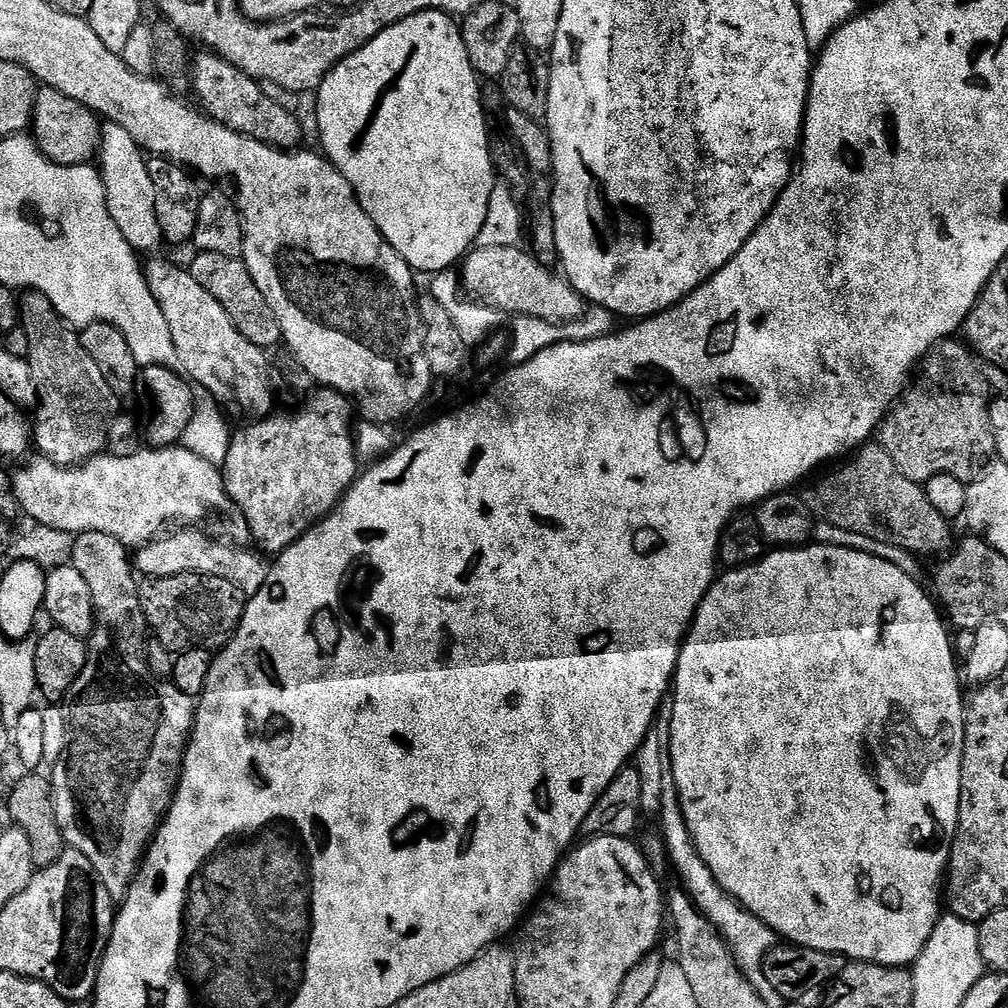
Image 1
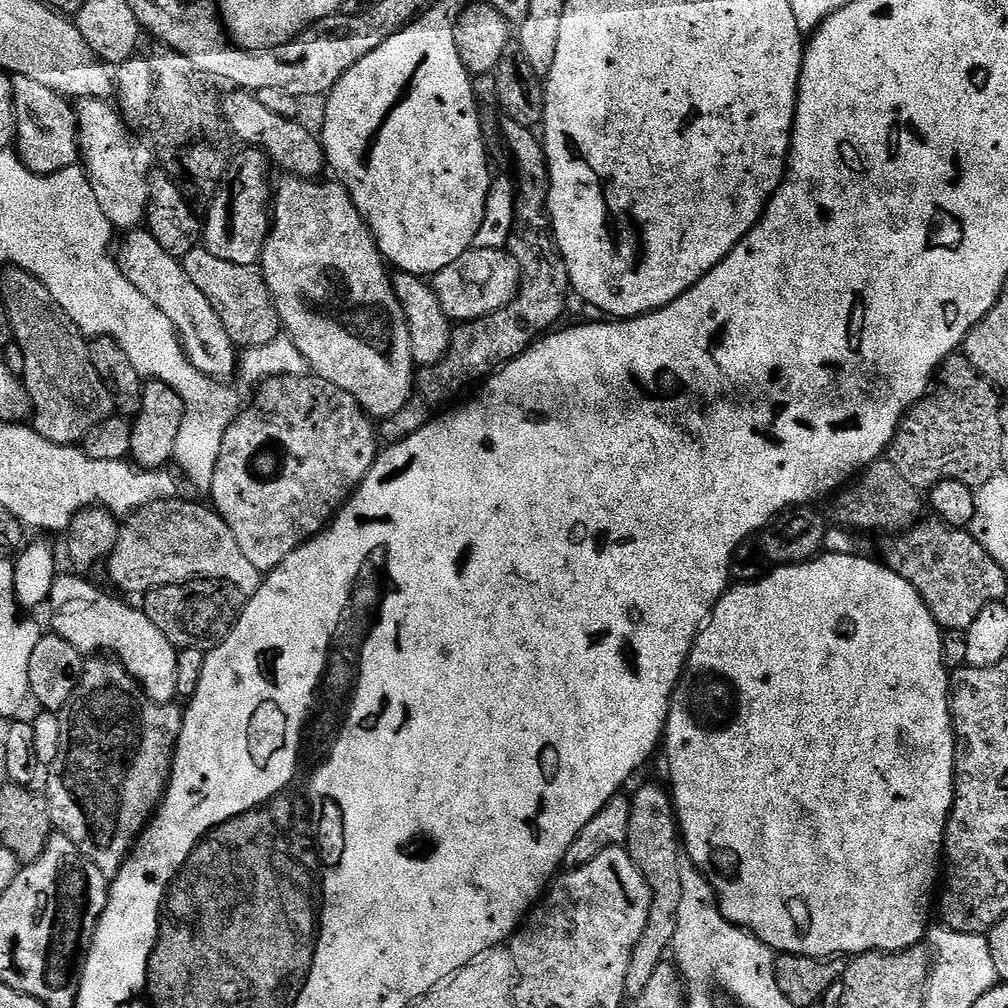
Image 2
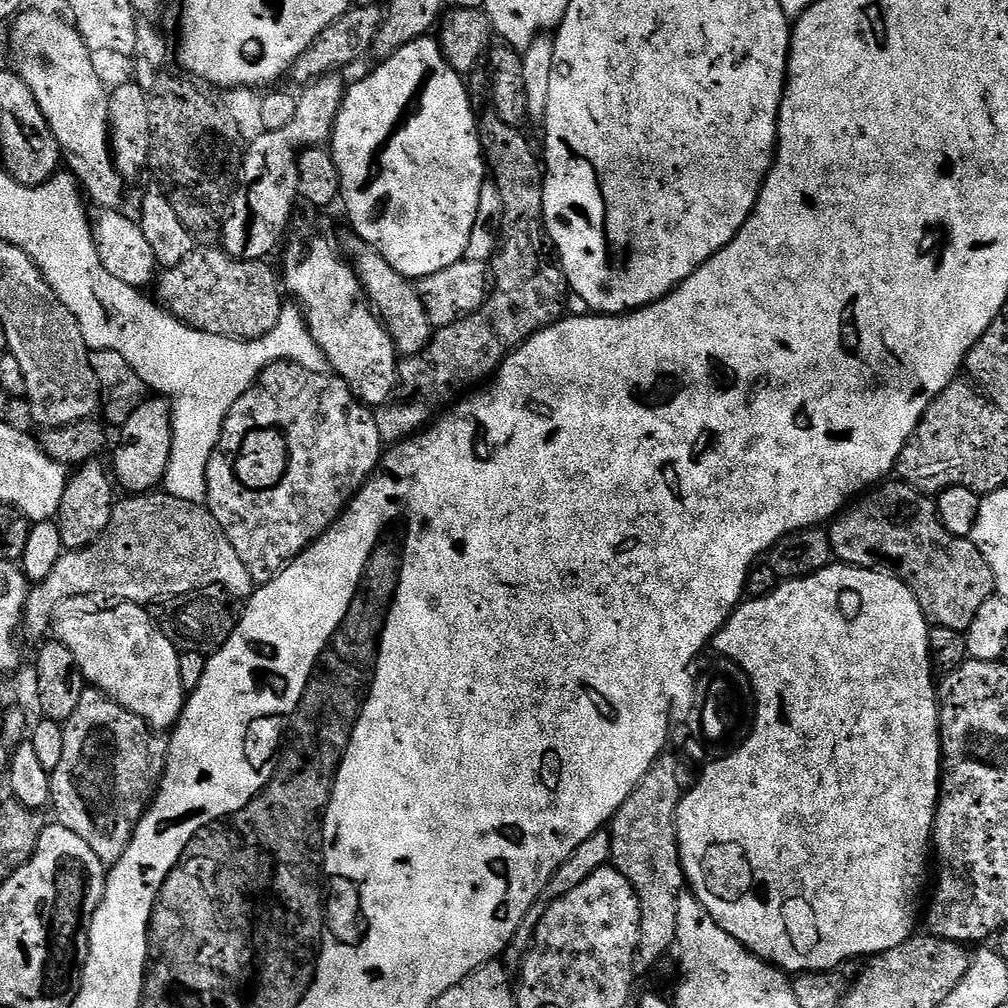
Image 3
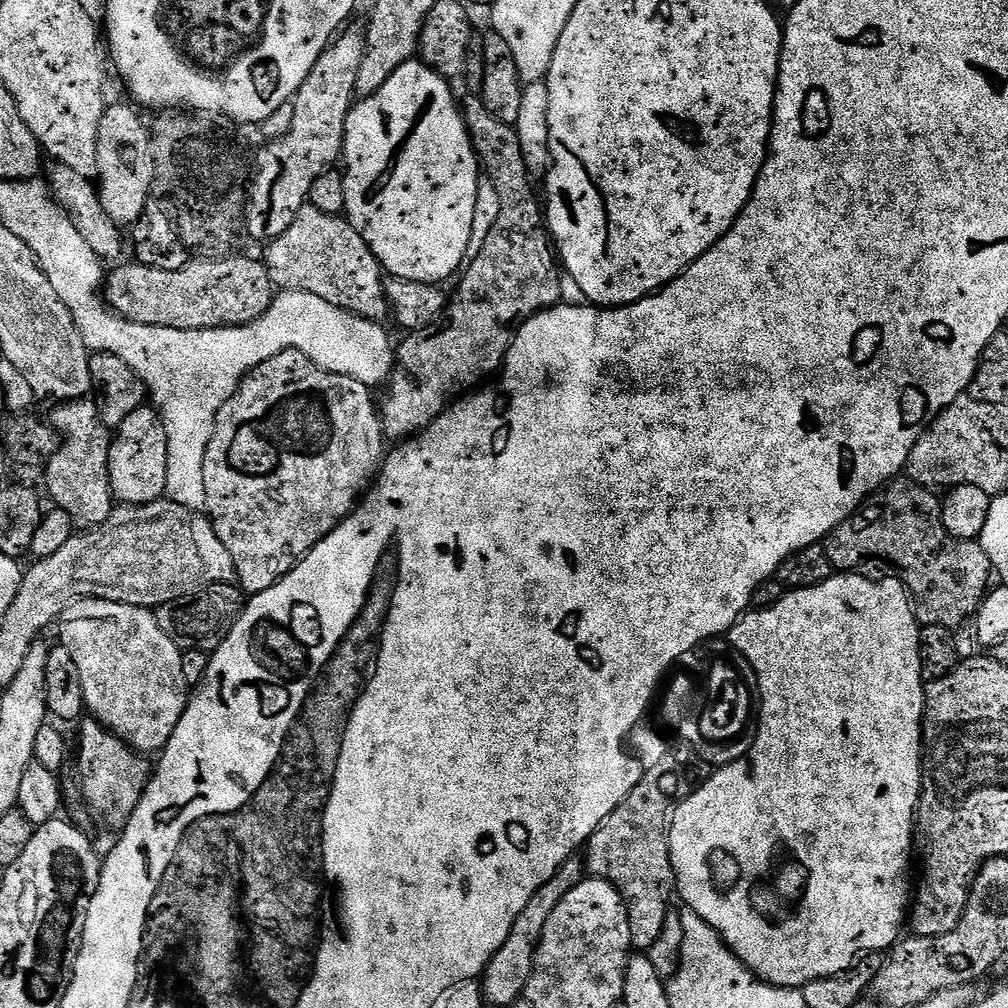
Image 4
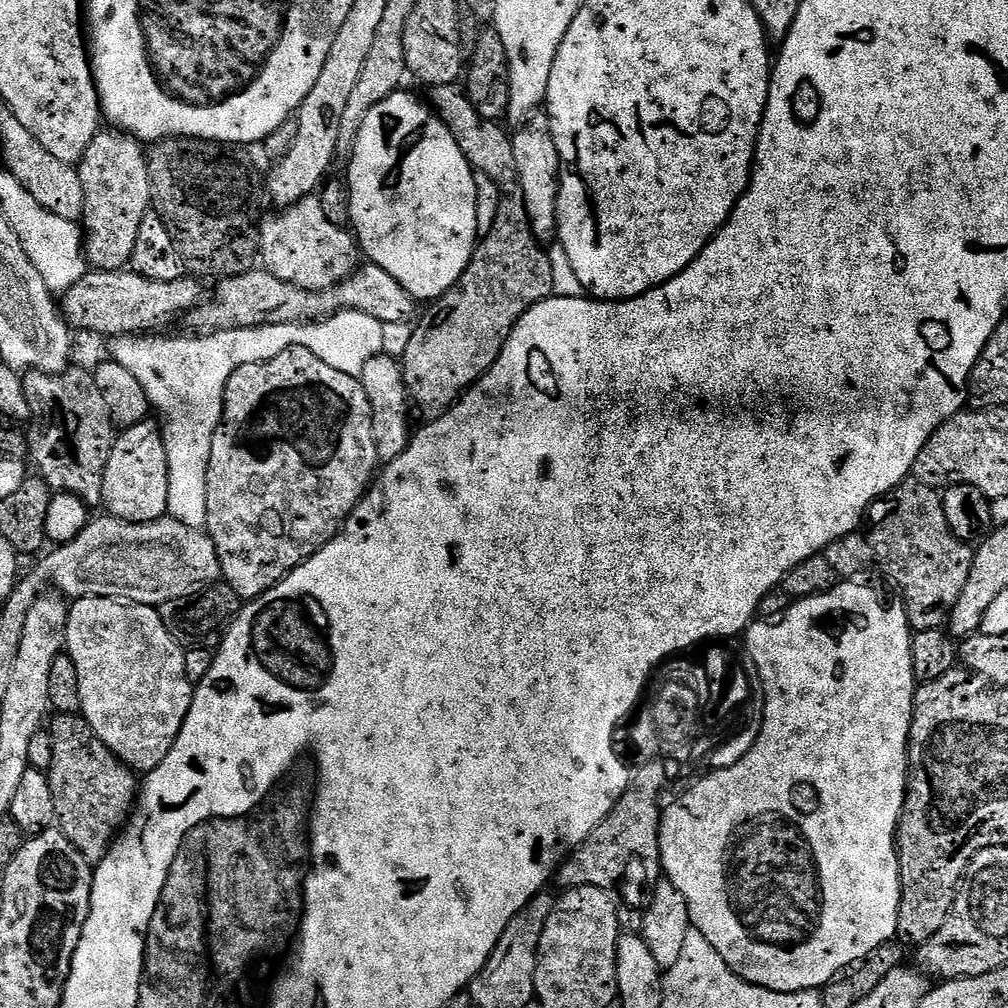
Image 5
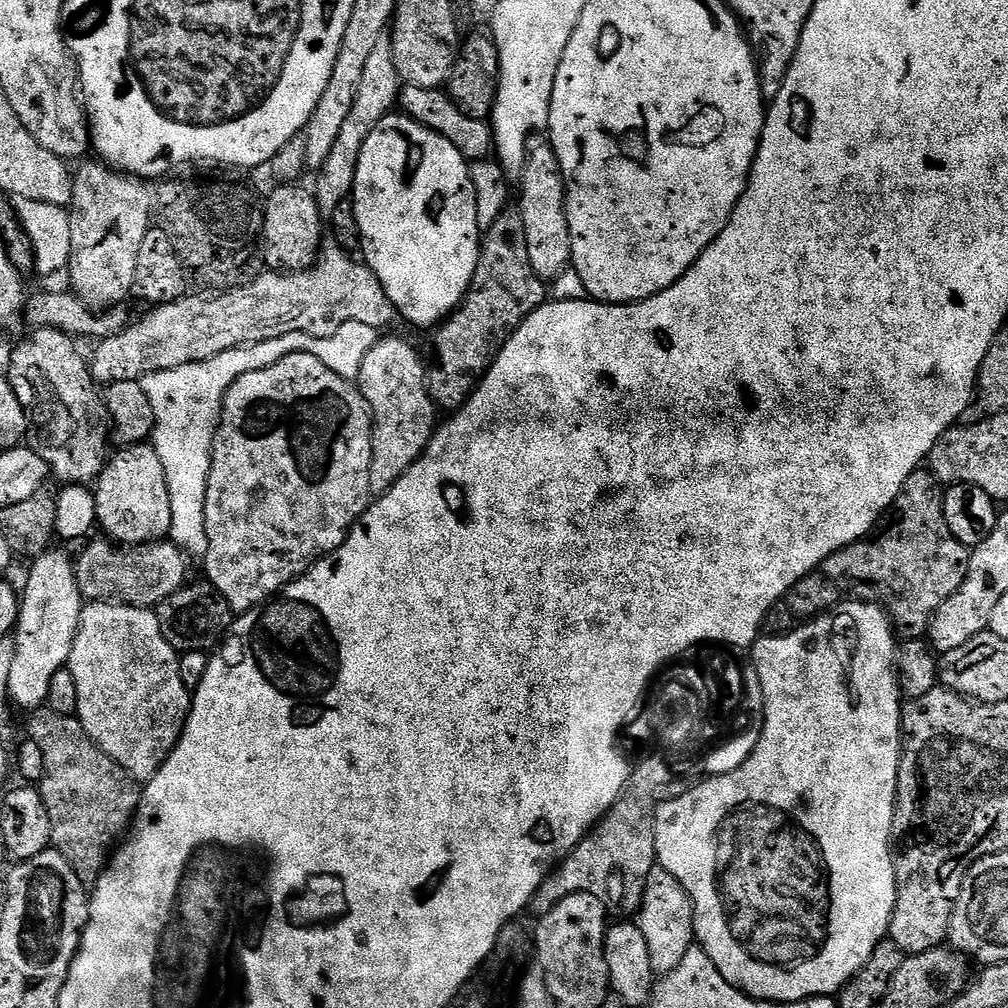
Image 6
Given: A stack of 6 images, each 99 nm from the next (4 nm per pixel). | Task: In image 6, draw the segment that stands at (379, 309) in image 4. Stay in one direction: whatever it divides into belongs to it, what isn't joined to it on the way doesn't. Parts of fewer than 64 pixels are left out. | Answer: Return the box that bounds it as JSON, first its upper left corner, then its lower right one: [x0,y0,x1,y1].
[262,183,325,267]

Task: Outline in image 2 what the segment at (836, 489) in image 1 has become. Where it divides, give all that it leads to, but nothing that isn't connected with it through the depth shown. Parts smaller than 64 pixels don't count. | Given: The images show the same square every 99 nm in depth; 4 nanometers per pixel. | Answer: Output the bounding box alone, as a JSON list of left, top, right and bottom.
[832,458,921,534]

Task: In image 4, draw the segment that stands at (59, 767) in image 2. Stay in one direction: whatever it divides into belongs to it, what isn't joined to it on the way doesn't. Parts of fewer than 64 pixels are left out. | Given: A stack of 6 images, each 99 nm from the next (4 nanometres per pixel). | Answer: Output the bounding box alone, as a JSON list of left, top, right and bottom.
[74,718,153,829]

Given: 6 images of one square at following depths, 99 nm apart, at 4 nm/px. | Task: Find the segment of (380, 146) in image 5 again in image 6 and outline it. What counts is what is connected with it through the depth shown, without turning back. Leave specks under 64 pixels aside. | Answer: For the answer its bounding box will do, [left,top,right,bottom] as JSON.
[350,114,482,329]

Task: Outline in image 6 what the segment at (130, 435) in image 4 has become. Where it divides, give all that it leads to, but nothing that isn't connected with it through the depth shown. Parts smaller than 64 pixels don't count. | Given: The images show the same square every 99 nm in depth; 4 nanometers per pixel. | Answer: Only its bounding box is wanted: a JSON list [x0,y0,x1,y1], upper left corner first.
[94,443,172,545]

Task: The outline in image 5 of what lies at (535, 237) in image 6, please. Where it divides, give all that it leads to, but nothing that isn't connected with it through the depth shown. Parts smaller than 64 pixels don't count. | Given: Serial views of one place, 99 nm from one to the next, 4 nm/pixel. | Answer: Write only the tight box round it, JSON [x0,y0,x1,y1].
[511,110,562,245]

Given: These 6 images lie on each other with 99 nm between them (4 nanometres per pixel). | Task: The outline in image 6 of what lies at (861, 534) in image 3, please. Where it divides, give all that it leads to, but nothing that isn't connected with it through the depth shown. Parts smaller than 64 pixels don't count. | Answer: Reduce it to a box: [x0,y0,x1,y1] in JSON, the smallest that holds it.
[822,471,970,641]

